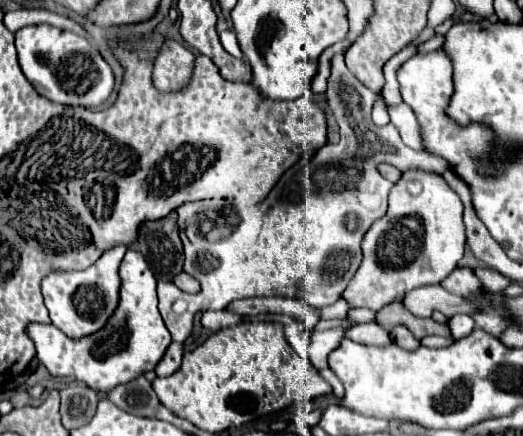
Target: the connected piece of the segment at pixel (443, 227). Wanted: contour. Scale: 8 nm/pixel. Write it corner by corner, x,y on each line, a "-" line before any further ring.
407,169
389,193
387,215
367,231
363,263
343,297
351,307
359,307
357,293
365,293
363,307
379,311
393,301
401,301
411,289
441,283
459,265
463,249
465,225
459,195
437,173

